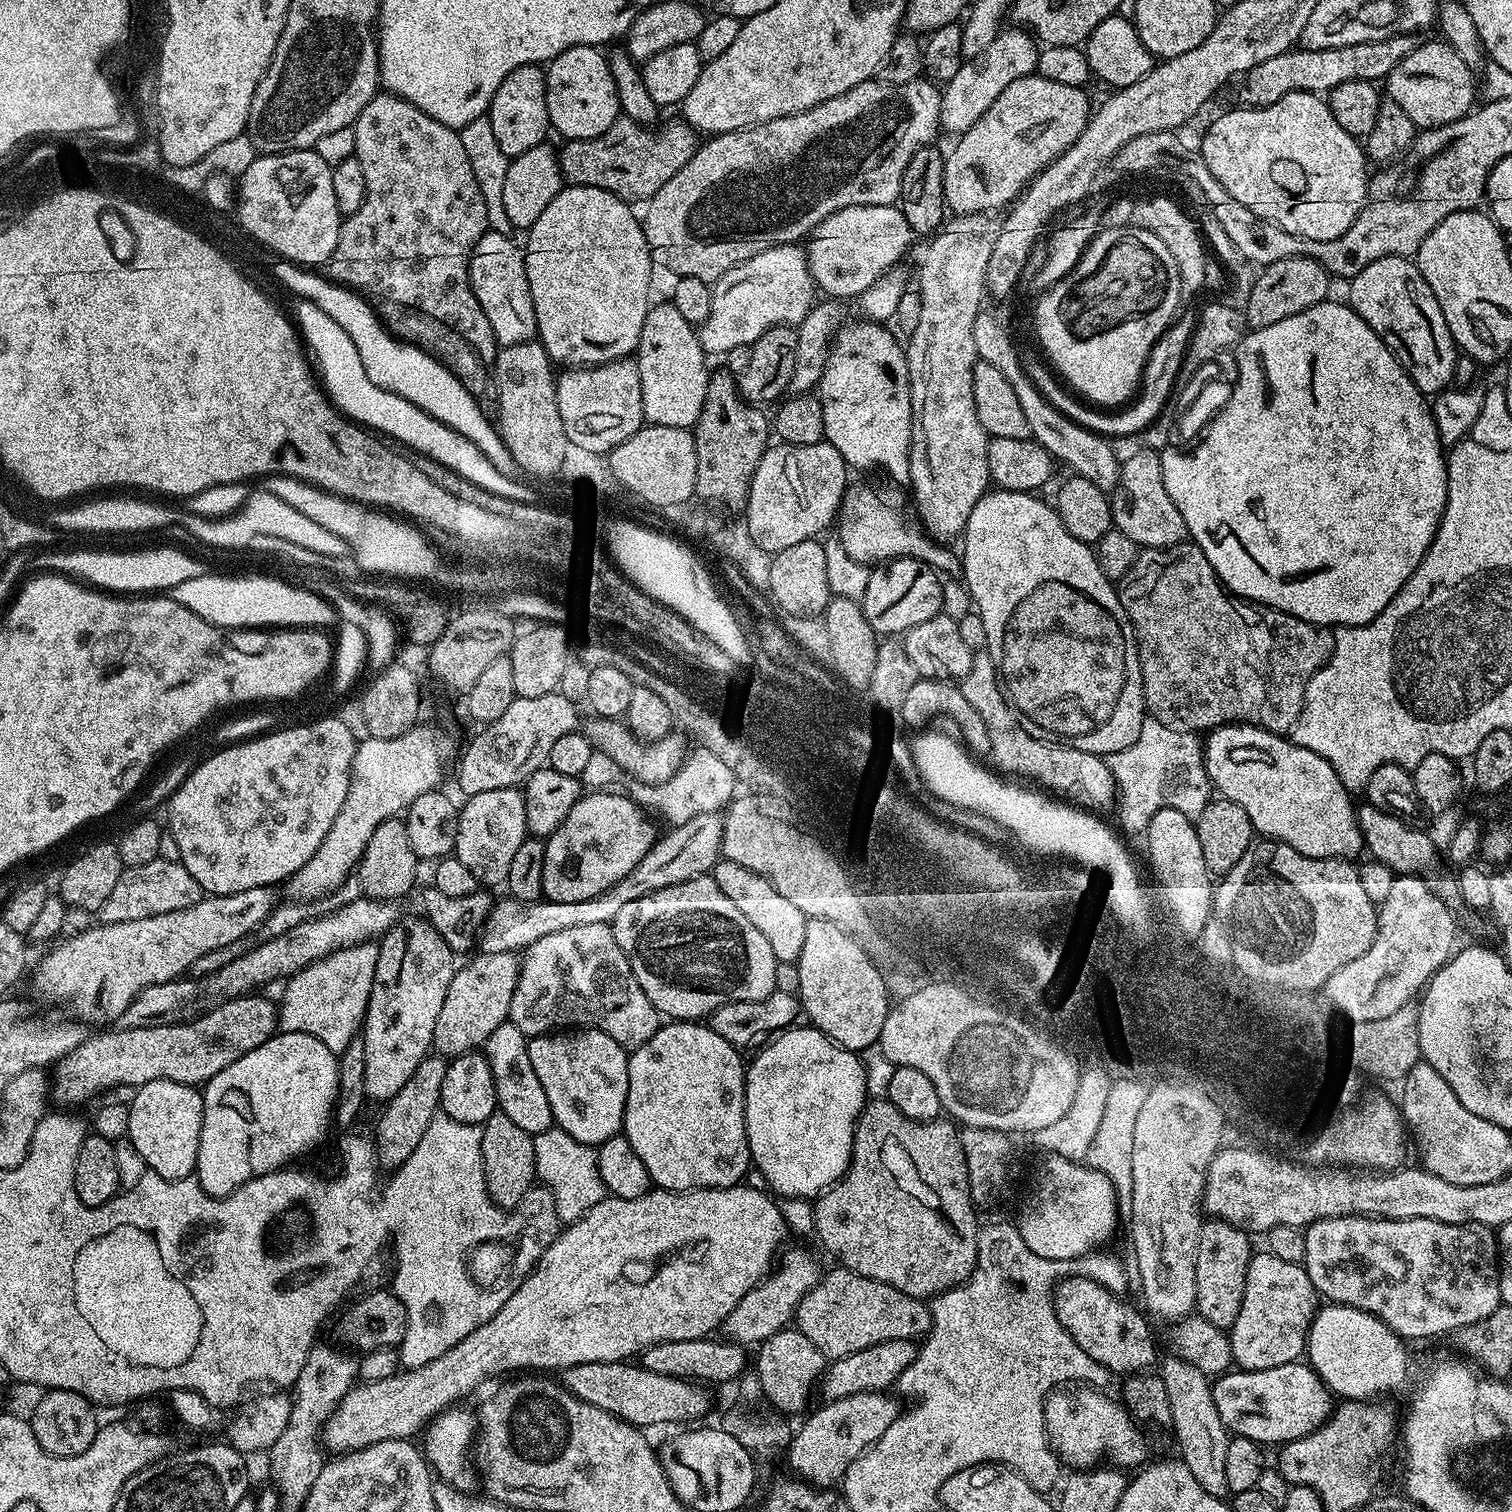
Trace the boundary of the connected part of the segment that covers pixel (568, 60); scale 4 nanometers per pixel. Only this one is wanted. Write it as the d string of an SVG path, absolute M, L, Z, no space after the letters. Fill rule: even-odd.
M583 44L558 54L547 65L544 81L546 82L548 123L555 131L557 128L564 135L563 139L565 141L598 138L598 134L610 130L610 126L621 115L618 94L614 86L614 78L610 74L608 58L599 47Z

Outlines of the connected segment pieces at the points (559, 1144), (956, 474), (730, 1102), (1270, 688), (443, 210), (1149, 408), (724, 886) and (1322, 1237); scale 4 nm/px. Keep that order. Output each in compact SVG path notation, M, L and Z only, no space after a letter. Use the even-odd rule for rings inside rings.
M555 1126L532 1137L532 1141L536 1180L550 1190L561 1222L570 1225L575 1220L580 1220L594 1206L598 1206L598 1202L606 1199L606 1189L602 1182L602 1174L598 1174L598 1158L593 1145L578 1142Z
M988 214L956 216L943 225L942 230L927 241L924 261L920 264L922 318L918 330L906 340L910 390L912 391L912 445L910 446L910 489L920 511L923 531L933 541L952 542L961 535L970 518L970 510L989 491L990 481L986 466L986 450L989 434L978 422L978 410L974 406L972 371L978 359L974 346L974 322L982 311L980 304L986 297L986 262L994 250L997 221Z
M668 1022L628 1058L628 1093L622 1134L642 1158L653 1185L665 1192L731 1188L750 1172L752 1155L744 1117L746 1060L704 1022Z
M1184 542L1179 546L1165 550L1163 548L1146 548L1137 555L1134 566L1118 581L1120 601L1126 610L1132 629L1136 631L1136 647L1140 650L1140 669L1144 683L1144 707L1147 715L1153 720L1162 722L1162 726L1170 726L1174 730L1183 732L1207 733L1214 728L1221 728L1224 724L1252 724L1255 728L1265 728L1268 732L1277 734L1291 733L1304 708L1306 686L1310 678L1327 664L1332 657L1333 633L1327 627L1311 624L1297 616L1280 612L1276 608L1269 608L1267 604L1253 604L1250 600L1232 595L1221 584L1216 571L1202 554L1202 550L1191 543Z
M384 90L365 106L362 114L358 114L350 135L352 135L353 142L356 143L355 158L362 165L362 171L366 178L366 202L362 202L362 206L358 206L358 210L347 216L341 223L336 249L326 265L327 278L363 296L372 305L372 311L380 317L384 327L393 336L414 344L423 352L443 360L453 374L460 379L462 386L466 386L469 394L480 403L480 407L485 410L491 409L496 403L498 391L494 383L498 345L494 338L494 330L490 330L490 321L486 319L486 313L482 310L482 306L478 306L478 298L474 298L474 290L470 286L468 277L468 260L472 256L474 246L478 242L478 238L482 238L482 234L489 231L488 215L486 214L486 202L482 198L482 190L478 190L478 178L474 178L474 170L470 166L470 158L466 158L466 146L462 146L459 131L430 118L430 114L418 110L418 106L414 106L408 100L403 100L402 97L394 96L391 92Z
M1177 315L1172 323L1168 325L1168 329L1156 339L1156 345L1150 350L1148 363L1144 366L1144 374L1142 383L1138 388L1138 395L1123 410L1097 410L1092 406L1083 408L1080 404L1072 404L1069 408L1066 408L1067 415L1071 416L1076 423L1081 424L1083 428L1088 428L1105 438L1132 435L1136 431L1142 431L1148 425L1154 424L1159 414L1165 410L1166 405L1169 403L1167 402L1168 395L1174 392L1176 376L1183 365L1189 340L1196 325L1196 319L1195 315ZM1124 410L1125 412L1120 412Z
M719 859L713 866L711 873L714 882L718 882L718 890L738 906L738 910L757 930L764 935L766 942L770 942L770 950L774 950L774 958L781 964L795 964L802 954L802 942L806 942L806 926L809 917L805 916L794 902L789 902L784 895L778 894L768 880L746 866L738 866L733 860Z
M1339 1216L1338 1218L1324 1218L1303 1229L1306 1238L1306 1258L1304 1269L1308 1271L1310 1282L1314 1282L1317 1293L1325 1296L1325 1301L1334 1304L1345 1304L1363 1312L1374 1314L1387 1326L1390 1331L1405 1341L1428 1340L1431 1336L1454 1334L1464 1326L1474 1322L1482 1322L1482 1318L1490 1318L1494 1310L1498 1310L1500 1303L1500 1266L1498 1263L1498 1236L1493 1229L1481 1224L1451 1224L1450 1222L1434 1222L1432 1218L1408 1218L1406 1220L1381 1220L1378 1216Z

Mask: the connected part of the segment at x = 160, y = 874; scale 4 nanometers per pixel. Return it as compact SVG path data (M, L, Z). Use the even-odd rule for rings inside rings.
M155 860L146 866L125 868L118 878L110 898L102 902L98 916L105 924L116 922L138 922L140 918L154 918L160 914L170 914L176 910L186 910L202 898L198 882L194 882L190 870L180 861Z

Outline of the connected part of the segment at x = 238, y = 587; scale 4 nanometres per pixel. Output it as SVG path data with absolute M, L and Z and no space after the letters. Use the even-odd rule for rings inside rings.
M214 576L192 578L169 590L168 595L179 605L186 606L192 613L198 614L204 621L225 627L229 630L244 630L247 628L320 628L330 618L335 619L337 612L334 607L322 597L285 583L273 576Z

